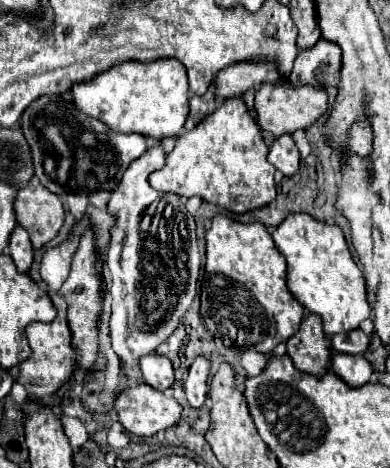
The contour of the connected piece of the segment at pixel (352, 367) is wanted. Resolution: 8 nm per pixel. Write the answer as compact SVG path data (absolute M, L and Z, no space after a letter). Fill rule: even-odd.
M336 353L332 357L332 371L350 387L362 387L364 383L370 381L372 375L372 365L364 359L364 355L360 357L348 357L348 355L340 355Z

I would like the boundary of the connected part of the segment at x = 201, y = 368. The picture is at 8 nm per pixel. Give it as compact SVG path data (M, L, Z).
M196 357L192 367L188 369L188 377L184 381L184 391L186 391L188 403L194 409L200 409L206 405L208 371L210 371L210 361L206 357Z

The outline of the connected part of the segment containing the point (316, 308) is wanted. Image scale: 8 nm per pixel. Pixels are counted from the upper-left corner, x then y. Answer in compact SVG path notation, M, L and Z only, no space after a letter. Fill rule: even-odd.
M290 213L274 229L272 237L278 251L288 261L286 285L290 293L302 307L322 317L326 335L354 331L370 317L364 275L354 263L340 227L320 223L306 213Z

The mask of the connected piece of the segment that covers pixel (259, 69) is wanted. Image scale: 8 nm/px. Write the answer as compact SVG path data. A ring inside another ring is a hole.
M260 61L260 65L230 65L224 73L216 77L216 99L242 97L248 89L256 89L262 83L276 83L280 77L276 75L276 65L268 65L268 61Z

